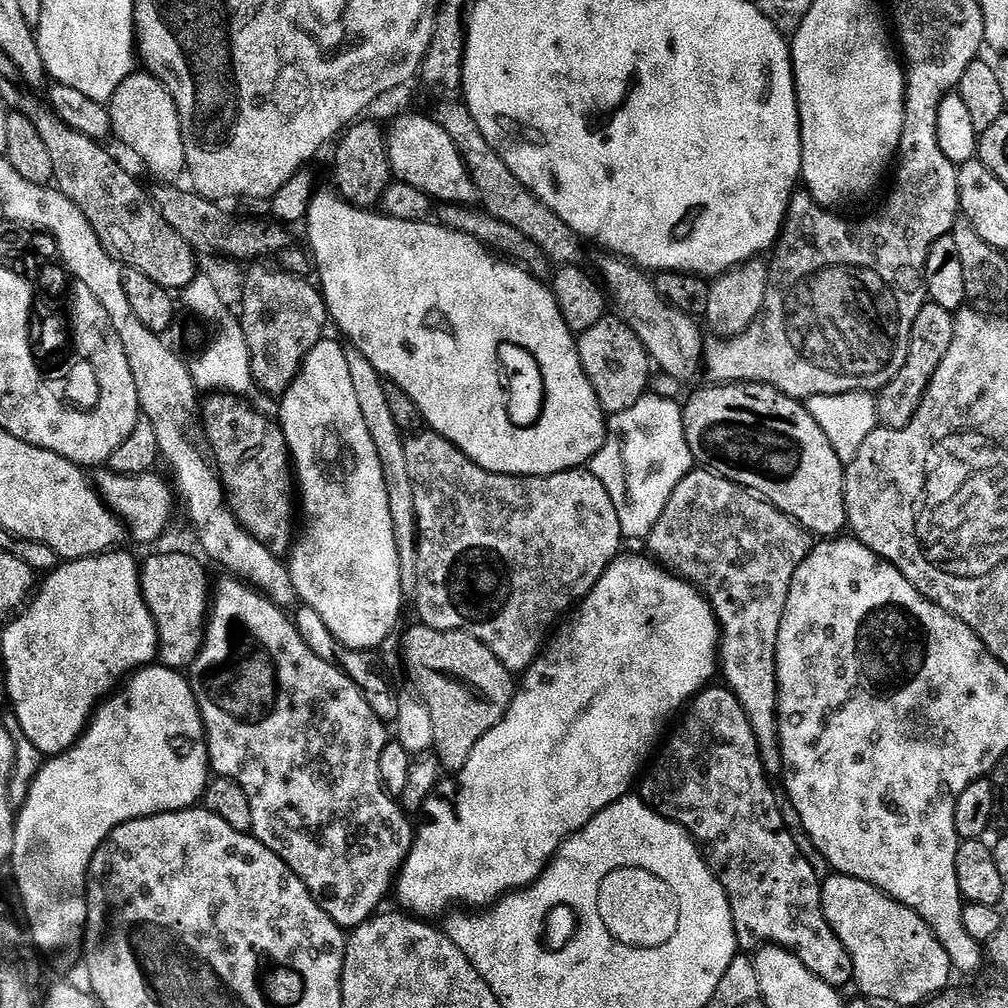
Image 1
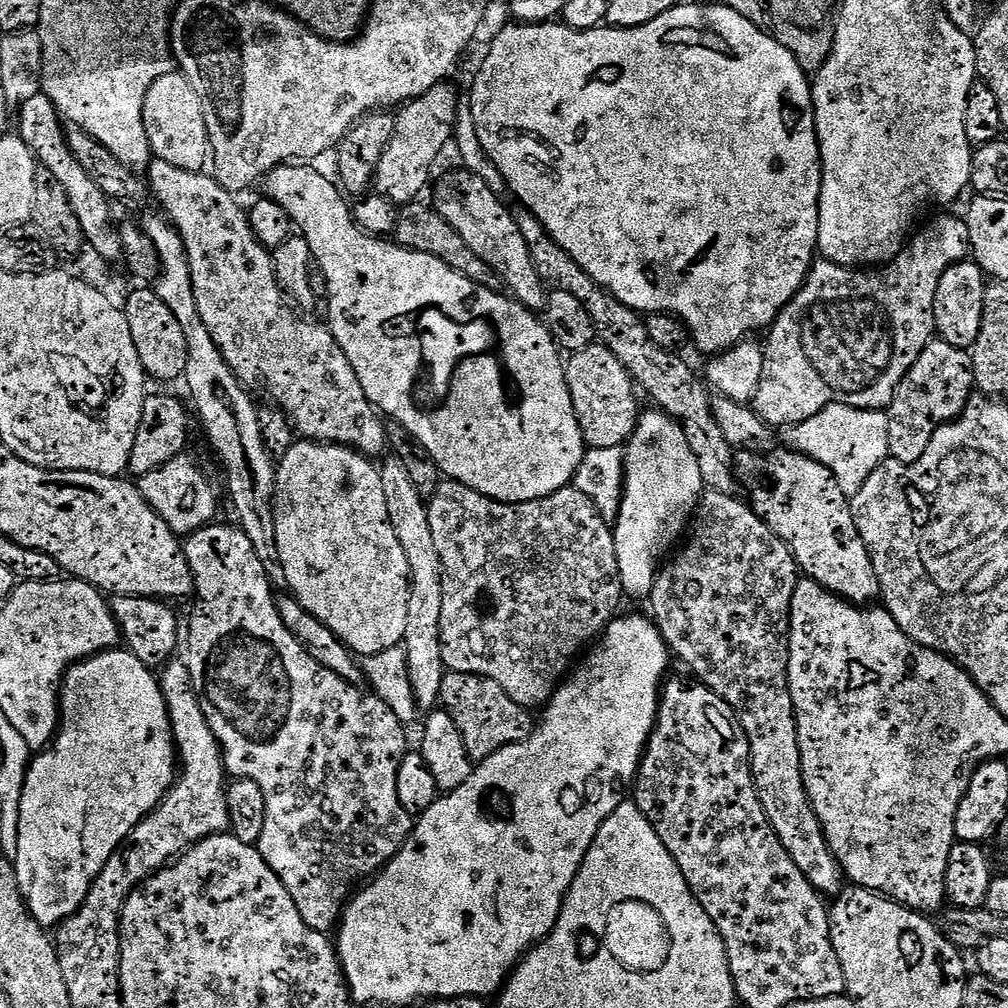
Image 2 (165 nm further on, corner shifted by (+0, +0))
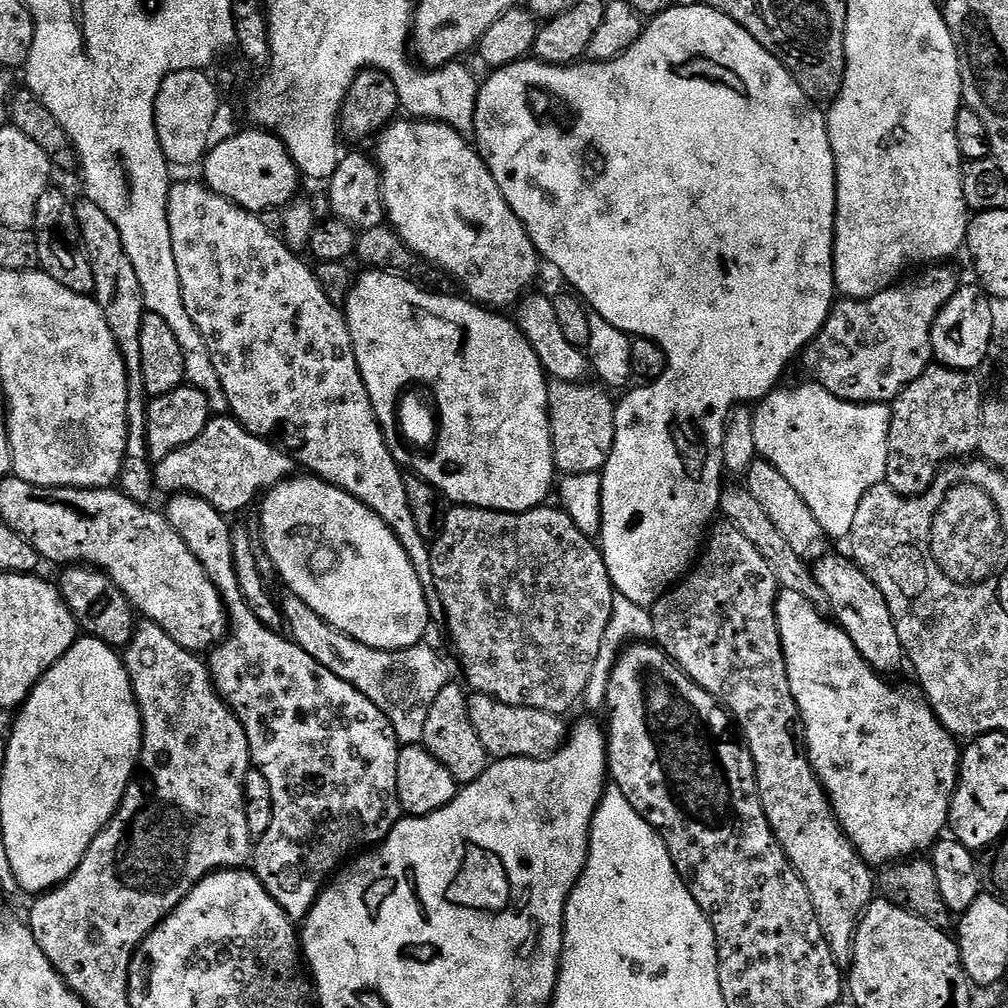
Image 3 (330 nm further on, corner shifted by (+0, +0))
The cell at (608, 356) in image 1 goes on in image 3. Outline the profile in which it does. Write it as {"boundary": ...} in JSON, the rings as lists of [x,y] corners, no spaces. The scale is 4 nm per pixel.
{"boundary":[[[552,382],[548,385],[548,425],[552,435],[552,454],[557,469],[567,475],[599,473],[612,449],[612,439],[616,433],[616,404],[607,396],[603,387],[583,388],[580,382]]]}

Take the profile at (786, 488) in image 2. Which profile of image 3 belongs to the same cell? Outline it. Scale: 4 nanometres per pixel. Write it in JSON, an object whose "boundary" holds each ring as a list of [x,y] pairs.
{"boundary":[[[828,554],[815,561],[814,573],[818,586],[826,590],[835,623],[843,628],[850,642],[854,642],[858,654],[862,654],[865,662],[881,674],[896,672],[900,667],[905,667],[904,647],[898,638],[890,608],[886,606],[886,598],[882,598],[863,569],[851,559],[843,560],[840,556]]]}

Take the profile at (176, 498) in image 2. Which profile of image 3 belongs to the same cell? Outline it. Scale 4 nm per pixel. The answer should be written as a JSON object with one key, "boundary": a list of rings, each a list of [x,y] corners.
{"boundary":[[[216,414],[194,442],[174,450],[155,465],[155,487],[160,492],[190,492],[210,502],[210,506],[218,511],[231,514],[242,511],[252,499],[255,501],[268,489],[289,479],[293,475],[292,468],[294,460],[291,455],[275,448],[267,439],[246,431],[231,415]]]}

